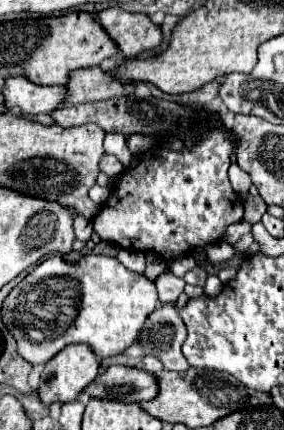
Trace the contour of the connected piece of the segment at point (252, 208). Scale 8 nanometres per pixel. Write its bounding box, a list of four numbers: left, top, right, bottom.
[243,198,267,224]

